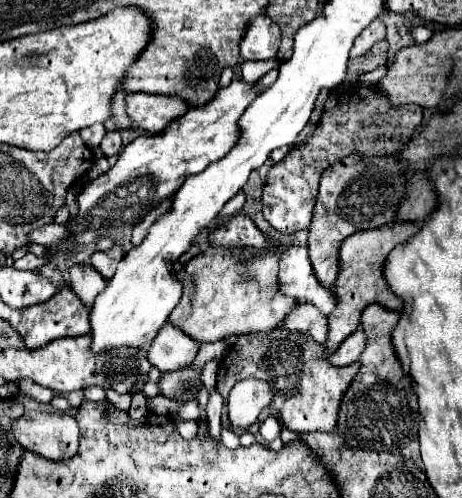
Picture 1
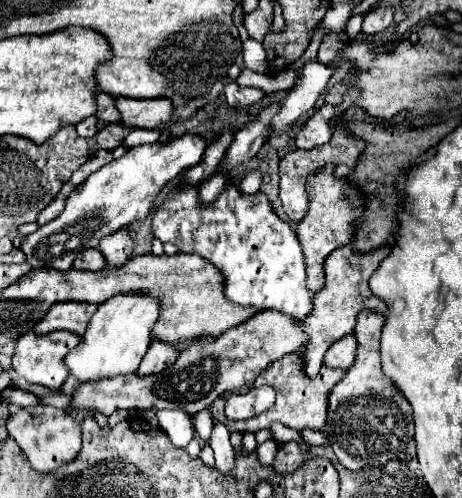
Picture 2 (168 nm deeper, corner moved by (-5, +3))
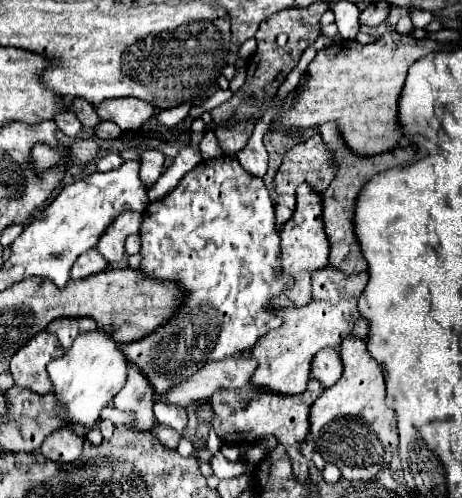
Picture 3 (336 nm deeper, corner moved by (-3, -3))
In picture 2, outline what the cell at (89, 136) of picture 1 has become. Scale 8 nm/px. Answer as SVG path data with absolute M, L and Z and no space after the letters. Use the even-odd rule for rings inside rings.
M86 117L84 121L76 123L76 133L80 137L94 137L98 133L98 129L96 129L96 117Z

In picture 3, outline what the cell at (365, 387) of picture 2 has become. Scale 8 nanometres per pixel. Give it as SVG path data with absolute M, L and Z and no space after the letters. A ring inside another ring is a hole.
M356 335L346 337L346 339L342 341L342 345L340 345L340 355L342 355L342 361L344 361L344 375L340 377L340 381L338 381L336 385L328 387L328 389L314 401L314 407L310 409L310 437L314 439L314 449L322 455L322 459L334 463L334 465L342 471L342 477L344 477L344 479L348 479L348 481L354 481L354 479L356 479L356 481L368 481L368 479L376 477L376 473L378 473L380 469L384 469L384 465L386 465L386 467L390 465L390 461L392 461L392 457L394 457L394 453L396 453L396 449L398 449L396 415L394 415L394 411L392 411L392 409L386 405L386 401L384 401L384 375L382 375L382 369L378 367L378 363L370 357L368 347L366 347L366 339L364 339L364 337L356 337Z

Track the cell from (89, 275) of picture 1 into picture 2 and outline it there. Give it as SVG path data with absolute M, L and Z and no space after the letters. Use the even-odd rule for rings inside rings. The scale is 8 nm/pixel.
M84 249L84 253L78 253L74 259L74 269L82 271L100 271L106 267L106 259L98 249Z

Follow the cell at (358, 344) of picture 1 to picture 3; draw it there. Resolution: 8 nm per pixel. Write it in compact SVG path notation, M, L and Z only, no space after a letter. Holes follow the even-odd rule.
M326 347L322 351L318 351L318 355L314 357L312 363L312 377L318 379L324 387L334 385L344 371L344 363L340 357L340 351L334 347Z

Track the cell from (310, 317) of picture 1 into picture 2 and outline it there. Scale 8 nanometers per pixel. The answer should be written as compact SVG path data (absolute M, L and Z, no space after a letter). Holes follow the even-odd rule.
M280 311L256 313L248 321L228 329L216 339L204 339L188 345L176 363L158 375L138 377L136 373L126 377L104 379L96 383L82 383L74 389L70 409L80 415L102 413L110 417L114 411L136 411L136 409L180 409L188 415L196 415L204 407L212 405L220 395L228 391L238 391L244 385L252 385L256 377L272 361L300 351L308 341L306 333L296 325L294 317L288 317Z

